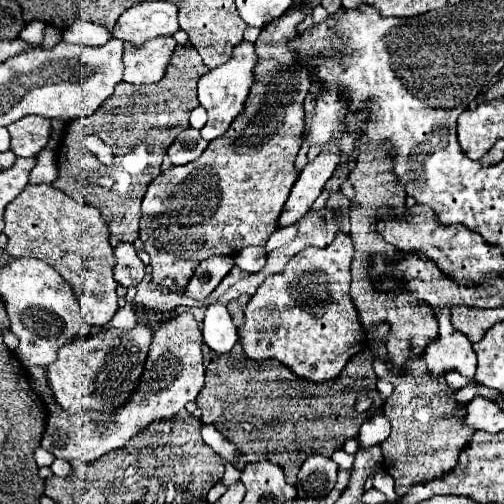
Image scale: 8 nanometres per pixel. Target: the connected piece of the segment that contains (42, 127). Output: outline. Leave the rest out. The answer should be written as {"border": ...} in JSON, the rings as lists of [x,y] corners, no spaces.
{"border":[[[26,115],[6,127],[12,137],[16,157],[36,157],[50,139],[52,121],[42,115]]]}

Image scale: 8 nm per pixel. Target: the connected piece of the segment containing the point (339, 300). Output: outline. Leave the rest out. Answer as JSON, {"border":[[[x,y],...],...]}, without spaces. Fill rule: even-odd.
{"border":[[[338,235],[332,245],[324,249],[308,247],[298,253],[282,273],[270,275],[256,295],[246,305],[246,323],[238,331],[240,343],[246,355],[254,361],[278,359],[296,375],[308,381],[328,381],[336,379],[344,365],[360,351],[368,347],[368,337],[358,321],[356,307],[350,299],[350,261],[352,261],[354,245],[348,235]]]}

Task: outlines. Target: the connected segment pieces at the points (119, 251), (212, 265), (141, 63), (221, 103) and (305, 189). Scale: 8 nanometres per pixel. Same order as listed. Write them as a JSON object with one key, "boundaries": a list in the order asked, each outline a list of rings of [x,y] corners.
{"boundaries":[[[[122,243],[116,245],[114,249],[116,255],[116,267],[114,267],[114,277],[122,287],[134,287],[142,281],[144,277],[144,263],[136,255],[136,249],[132,243]]],[[[218,255],[218,257],[210,257],[202,261],[198,269],[194,271],[194,277],[188,283],[186,297],[192,297],[192,299],[208,297],[218,287],[218,283],[228,275],[232,267],[234,267],[232,257]]],[[[154,37],[140,47],[124,43],[124,81],[134,85],[160,81],[166,73],[174,47],[174,37]]],[[[242,41],[234,53],[232,59],[228,63],[224,63],[218,69],[208,71],[200,83],[198,83],[198,97],[200,97],[200,105],[206,107],[208,111],[208,123],[202,127],[202,139],[206,141],[214,141],[218,137],[224,137],[228,127],[232,125],[232,121],[240,115],[240,111],[244,111],[244,103],[250,95],[250,87],[254,85],[254,67],[258,63],[258,55],[254,51],[254,43],[250,41]]],[[[336,143],[324,147],[314,161],[306,163],[296,185],[292,187],[292,193],[282,209],[282,215],[278,217],[278,225],[294,225],[312,209],[312,203],[322,193],[324,183],[332,177],[338,163],[340,149],[336,147]]]]}

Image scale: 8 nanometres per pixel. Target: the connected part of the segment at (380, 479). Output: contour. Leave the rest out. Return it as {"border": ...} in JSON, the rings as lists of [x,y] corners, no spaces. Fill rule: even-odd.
{"border":[[[378,471],[378,473],[374,475],[374,489],[382,491],[382,493],[388,497],[388,501],[394,501],[394,499],[398,497],[396,491],[394,491],[394,479],[392,479],[392,475],[388,475],[386,471]]]}

